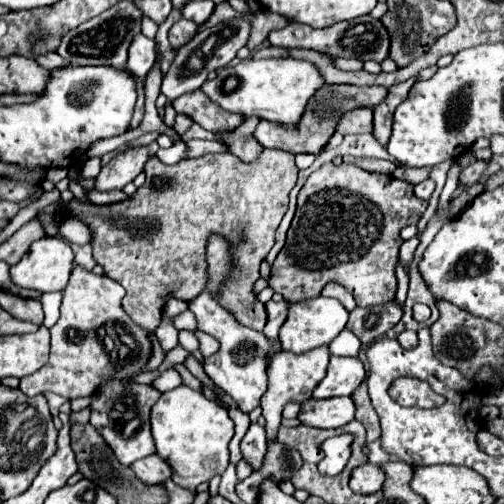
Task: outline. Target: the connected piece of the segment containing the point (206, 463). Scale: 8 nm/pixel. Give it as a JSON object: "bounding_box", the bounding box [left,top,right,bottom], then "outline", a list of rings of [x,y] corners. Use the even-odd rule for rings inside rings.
{"bounding_box":[151,386,233,494],"outline":[[[189,386],[163,392],[151,408],[151,430],[157,446],[157,454],[171,466],[171,480],[195,494],[201,482],[225,472],[229,466],[229,440],[233,438],[233,420],[213,400],[207,400],[201,392]]]}

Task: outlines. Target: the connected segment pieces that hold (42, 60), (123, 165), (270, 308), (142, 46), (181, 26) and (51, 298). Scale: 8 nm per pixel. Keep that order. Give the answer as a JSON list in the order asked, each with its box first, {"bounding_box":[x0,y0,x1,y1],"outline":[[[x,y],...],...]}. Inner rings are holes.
[{"bounding_box":[35,52,69,70],"outline":[[[47,52],[47,54],[41,54],[35,58],[35,62],[47,70],[55,70],[55,68],[61,68],[61,66],[69,66],[67,60],[63,60],[61,56],[55,56],[55,52]]]},{"bounding_box":[97,146,149,190],"outline":[[[135,146],[119,152],[107,166],[101,168],[97,176],[97,190],[115,190],[133,182],[145,168],[149,160],[147,146]]]},{"bounding_box":[263,300,287,342],"outline":[[[269,300],[269,302],[265,304],[265,308],[267,308],[267,324],[265,324],[265,328],[263,328],[263,334],[265,334],[265,338],[267,338],[269,342],[275,342],[275,340],[279,338],[277,332],[279,332],[281,324],[283,324],[285,318],[287,318],[287,302],[285,302],[285,300],[281,300],[281,302]]]},{"bounding_box":[125,34,155,78],"outline":[[[137,34],[127,50],[125,68],[131,70],[135,76],[143,78],[151,70],[153,62],[155,62],[155,42],[143,34]]]},{"bounding_box":[169,18,197,48],"outline":[[[179,18],[171,28],[169,28],[169,42],[173,48],[181,48],[183,44],[191,42],[193,36],[195,36],[195,30],[197,26],[191,22],[191,20],[185,20],[185,18]]]},{"bounding_box":[41,292,63,328],"outline":[[[61,292],[43,294],[43,296],[41,296],[41,304],[43,304],[43,312],[45,312],[45,320],[43,320],[43,326],[45,326],[45,328],[51,328],[51,326],[59,320],[61,298],[63,298]]]}]

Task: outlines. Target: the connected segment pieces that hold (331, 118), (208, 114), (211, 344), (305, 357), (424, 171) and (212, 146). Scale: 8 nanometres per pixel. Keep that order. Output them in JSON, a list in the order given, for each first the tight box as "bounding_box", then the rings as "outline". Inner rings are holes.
[{"bounding_box":[255,86,387,154],"outline":[[[325,86],[321,92],[313,96],[311,104],[307,106],[307,112],[303,114],[303,118],[297,124],[297,130],[283,130],[273,122],[261,120],[257,130],[255,130],[255,140],[263,146],[263,148],[277,148],[277,150],[285,150],[291,154],[319,154],[321,148],[325,148],[325,144],[329,142],[329,138],[335,132],[335,124],[337,118],[343,112],[355,110],[359,106],[377,106],[383,98],[387,96],[387,88],[385,86],[371,86],[371,88],[361,88],[361,86]],[[339,106],[339,110],[337,110]]]},{"bounding_box":[171,90,243,132],"outline":[[[201,90],[187,92],[179,98],[175,98],[171,104],[179,114],[187,114],[191,120],[201,124],[209,132],[231,130],[237,124],[241,124],[241,120],[243,120],[241,114],[233,114],[233,112],[223,110],[219,104],[209,100],[207,94]]]},{"bounding_box":[195,330,220,356],"outline":[[[196,330],[195,335],[200,342],[199,350],[203,356],[211,356],[219,350],[220,343],[209,334]]]},{"bounding_box":[261,346,329,438],"outline":[[[321,346],[303,354],[293,354],[293,352],[277,352],[277,356],[273,356],[269,368],[267,368],[267,376],[269,376],[269,388],[261,400],[261,408],[263,408],[263,416],[267,420],[265,430],[267,438],[278,436],[278,430],[281,425],[281,412],[285,408],[287,402],[305,402],[311,398],[315,386],[323,380],[327,366],[329,366],[329,346]]]},{"bounding_box":[393,166,431,184],"outline":[[[399,166],[399,168],[393,172],[395,178],[403,178],[403,180],[407,180],[407,182],[411,182],[411,184],[423,182],[425,178],[429,178],[429,174],[431,174],[429,168],[403,168],[403,166]]]},{"bounding_box":[185,140,227,158],"outline":[[[189,140],[185,142],[187,146],[187,154],[185,158],[199,158],[203,154],[211,154],[211,152],[227,152],[227,148],[223,148],[223,144],[219,144],[217,140]]]}]

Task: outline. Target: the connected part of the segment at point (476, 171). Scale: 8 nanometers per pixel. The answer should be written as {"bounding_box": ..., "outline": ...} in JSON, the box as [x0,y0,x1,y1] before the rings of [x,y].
{"bounding_box":[459,162,487,186],"outline":[[[473,162],[471,166],[463,168],[463,170],[459,172],[459,186],[473,186],[473,184],[481,178],[485,166],[487,166],[485,162]]]}

